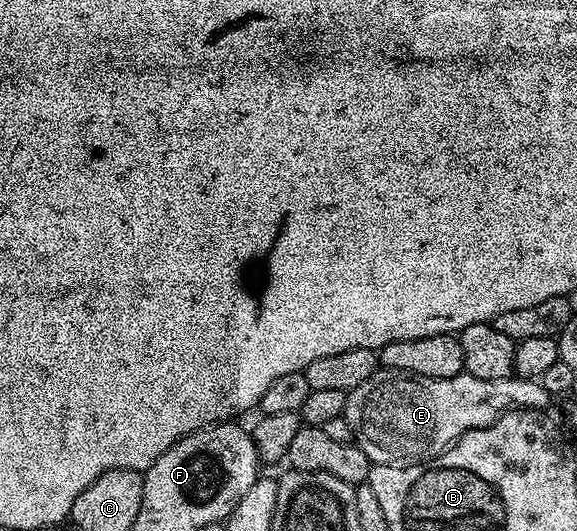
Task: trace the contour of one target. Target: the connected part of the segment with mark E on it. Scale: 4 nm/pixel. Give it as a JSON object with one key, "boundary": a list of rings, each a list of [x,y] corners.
{"boundary":[[[466,371],[455,377],[413,377],[402,373],[370,377],[361,387],[347,394],[343,418],[349,423],[354,440],[362,449],[368,462],[377,465],[406,465],[426,463],[440,457],[460,437],[471,429],[489,427],[504,413],[512,409],[546,410],[553,401],[552,394],[545,391],[542,381],[526,381],[514,375],[505,379],[477,379]]]}

